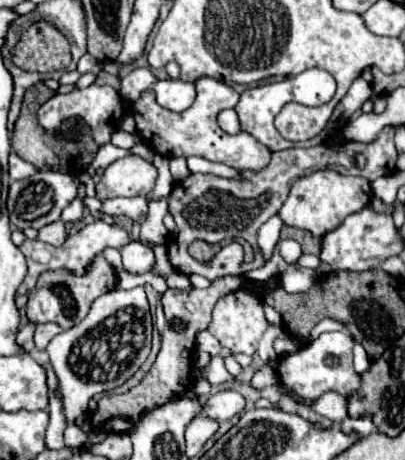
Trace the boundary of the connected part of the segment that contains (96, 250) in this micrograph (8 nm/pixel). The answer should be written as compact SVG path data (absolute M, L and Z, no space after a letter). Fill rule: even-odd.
M95 221L91 225L85 225L81 231L77 231L75 235L69 235L67 241L61 245L61 247L51 247L47 243L41 243L41 241L31 241L31 239L25 239L23 245L19 247L21 253L25 255L27 259L27 275L19 287L19 293L29 293L37 281L37 277L43 273L43 271L57 271L57 269L67 269L71 271L73 275L85 275L87 273L87 267L91 265L91 259L95 259L95 255L103 253L107 247L123 247L127 245L131 239L129 239L129 233L121 227L121 225L107 225L103 221Z

